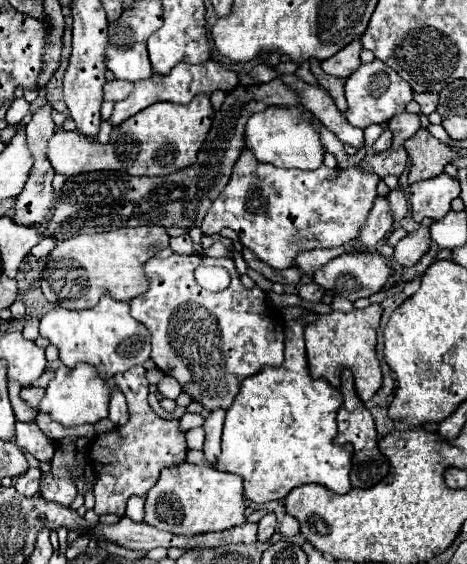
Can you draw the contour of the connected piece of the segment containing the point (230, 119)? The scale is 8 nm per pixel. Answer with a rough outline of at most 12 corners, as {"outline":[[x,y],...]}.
{"outline":[[280,79],[226,95],[198,161],[166,177],[68,177],[56,241],[138,225],[200,227],[246,121],[300,99]]}

